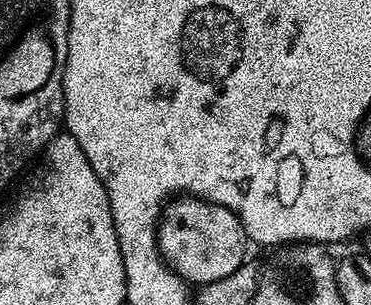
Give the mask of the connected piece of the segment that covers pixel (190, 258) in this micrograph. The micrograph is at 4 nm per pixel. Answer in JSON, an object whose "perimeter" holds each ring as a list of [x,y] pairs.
{"perimeter":[[[199,197],[173,198],[158,220],[156,246],[163,262],[192,285],[230,277],[245,262],[244,243],[246,236],[240,218],[230,209]]]}

